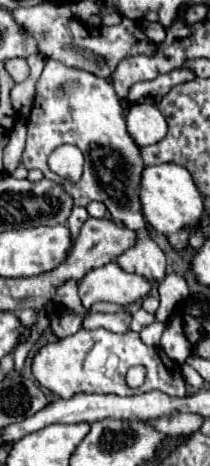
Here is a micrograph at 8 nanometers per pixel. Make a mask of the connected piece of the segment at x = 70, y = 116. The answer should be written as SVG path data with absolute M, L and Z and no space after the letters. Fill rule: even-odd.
M47 59L27 121L27 145L23 149L21 163L27 169L41 169L47 179L59 183L73 197L73 205L85 207L91 201L105 203L113 221L119 221L137 233L135 245L117 257L121 269L131 273L135 271L157 283L165 277L165 253L151 239L139 203L139 179L143 177L145 167L141 147L127 131L125 107L119 103L109 81L75 67L67 67L55 59ZM63 143L75 143L85 157L85 177L81 177L77 185L59 179L47 167L47 155Z

